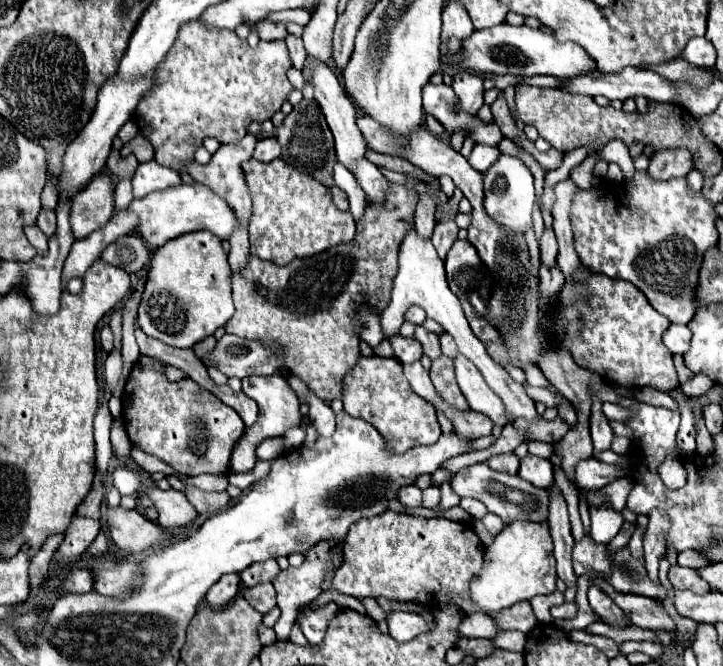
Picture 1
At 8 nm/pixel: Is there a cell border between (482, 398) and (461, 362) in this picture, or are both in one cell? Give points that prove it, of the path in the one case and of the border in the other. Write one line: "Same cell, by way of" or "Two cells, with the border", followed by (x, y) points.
Same cell, by way of (474, 395)

